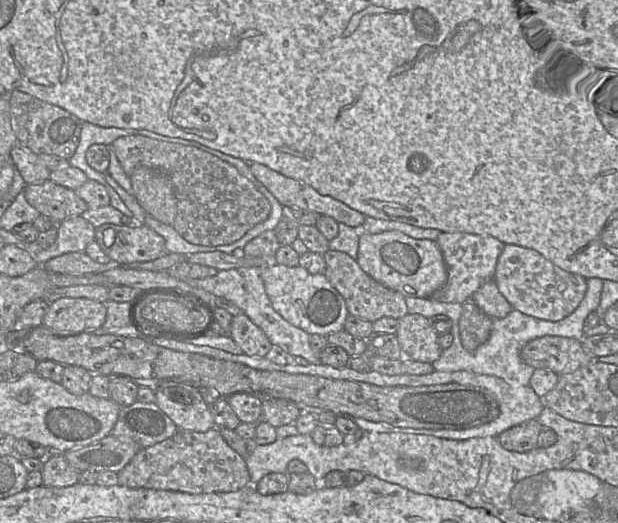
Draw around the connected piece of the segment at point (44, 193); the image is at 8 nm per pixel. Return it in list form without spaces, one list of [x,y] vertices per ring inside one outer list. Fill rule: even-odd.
[[[50,179],[26,184],[24,192],[28,203],[55,224],[73,216],[80,216],[89,208],[73,189]]]

